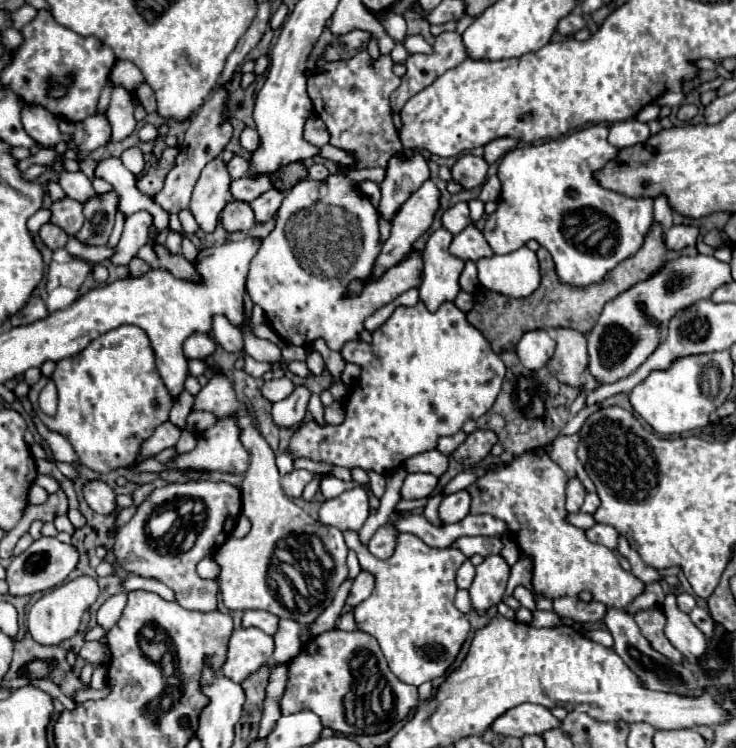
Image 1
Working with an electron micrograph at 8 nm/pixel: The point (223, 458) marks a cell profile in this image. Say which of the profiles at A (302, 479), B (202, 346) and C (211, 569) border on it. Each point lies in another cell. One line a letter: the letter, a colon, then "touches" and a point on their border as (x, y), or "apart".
A: apart
B: apart
C: apart

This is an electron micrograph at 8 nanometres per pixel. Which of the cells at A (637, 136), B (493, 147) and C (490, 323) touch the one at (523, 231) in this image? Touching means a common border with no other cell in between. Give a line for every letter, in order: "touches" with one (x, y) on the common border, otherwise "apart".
A: touches (608, 140)
B: touches (508, 152)
C: touches (599, 279)

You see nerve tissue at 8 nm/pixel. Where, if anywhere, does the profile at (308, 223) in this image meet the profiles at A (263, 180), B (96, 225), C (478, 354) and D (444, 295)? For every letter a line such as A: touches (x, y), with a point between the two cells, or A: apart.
A: apart
B: apart
C: touches (348, 342)
D: touches (422, 270)

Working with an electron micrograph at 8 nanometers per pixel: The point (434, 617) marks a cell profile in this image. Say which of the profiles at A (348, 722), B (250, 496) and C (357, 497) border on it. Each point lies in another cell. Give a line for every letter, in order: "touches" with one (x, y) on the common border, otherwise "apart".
A: touches (385, 659)
B: touches (344, 539)
C: touches (350, 530)

